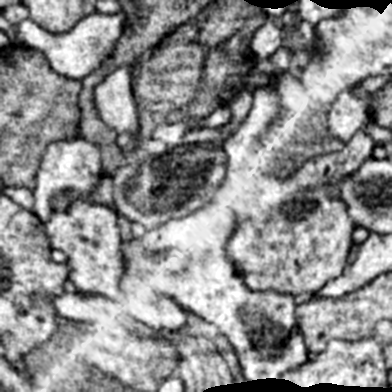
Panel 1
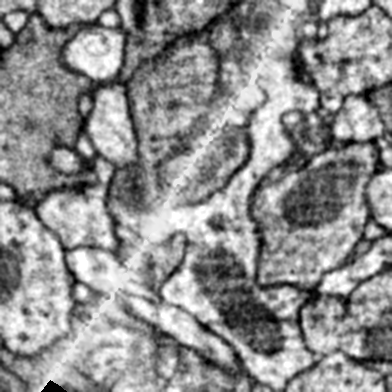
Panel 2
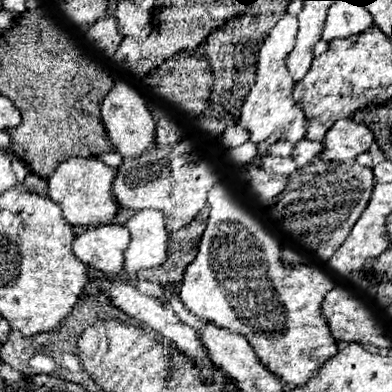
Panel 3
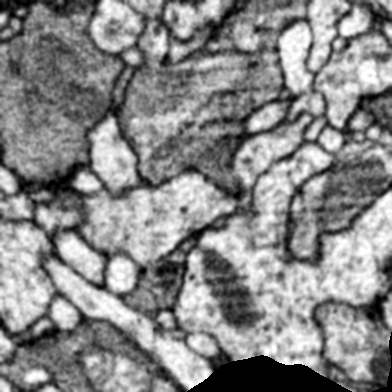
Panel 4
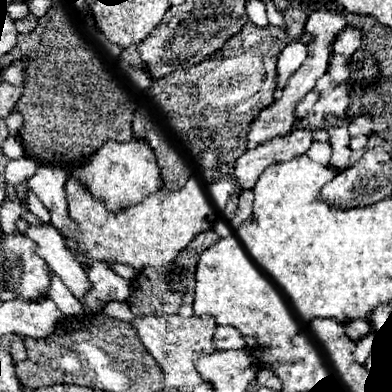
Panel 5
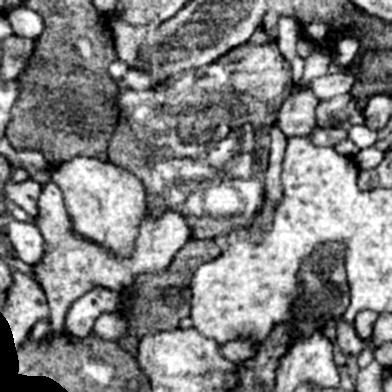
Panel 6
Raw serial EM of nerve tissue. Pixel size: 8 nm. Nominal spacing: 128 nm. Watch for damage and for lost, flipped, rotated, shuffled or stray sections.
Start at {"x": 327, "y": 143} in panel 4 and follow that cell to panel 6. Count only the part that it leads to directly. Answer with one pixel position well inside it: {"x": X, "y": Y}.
{"x": 346, "y": 147}

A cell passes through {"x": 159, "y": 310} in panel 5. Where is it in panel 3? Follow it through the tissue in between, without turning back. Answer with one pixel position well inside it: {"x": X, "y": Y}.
{"x": 183, "y": 245}

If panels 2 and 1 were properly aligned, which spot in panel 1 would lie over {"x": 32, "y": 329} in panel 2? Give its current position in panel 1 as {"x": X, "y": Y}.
{"x": 29, "y": 330}

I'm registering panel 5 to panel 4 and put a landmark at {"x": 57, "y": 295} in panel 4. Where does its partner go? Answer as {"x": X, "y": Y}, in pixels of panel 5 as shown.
{"x": 68, "y": 287}

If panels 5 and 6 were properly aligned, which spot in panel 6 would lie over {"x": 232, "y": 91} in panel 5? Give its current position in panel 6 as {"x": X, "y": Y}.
{"x": 248, "y": 79}

